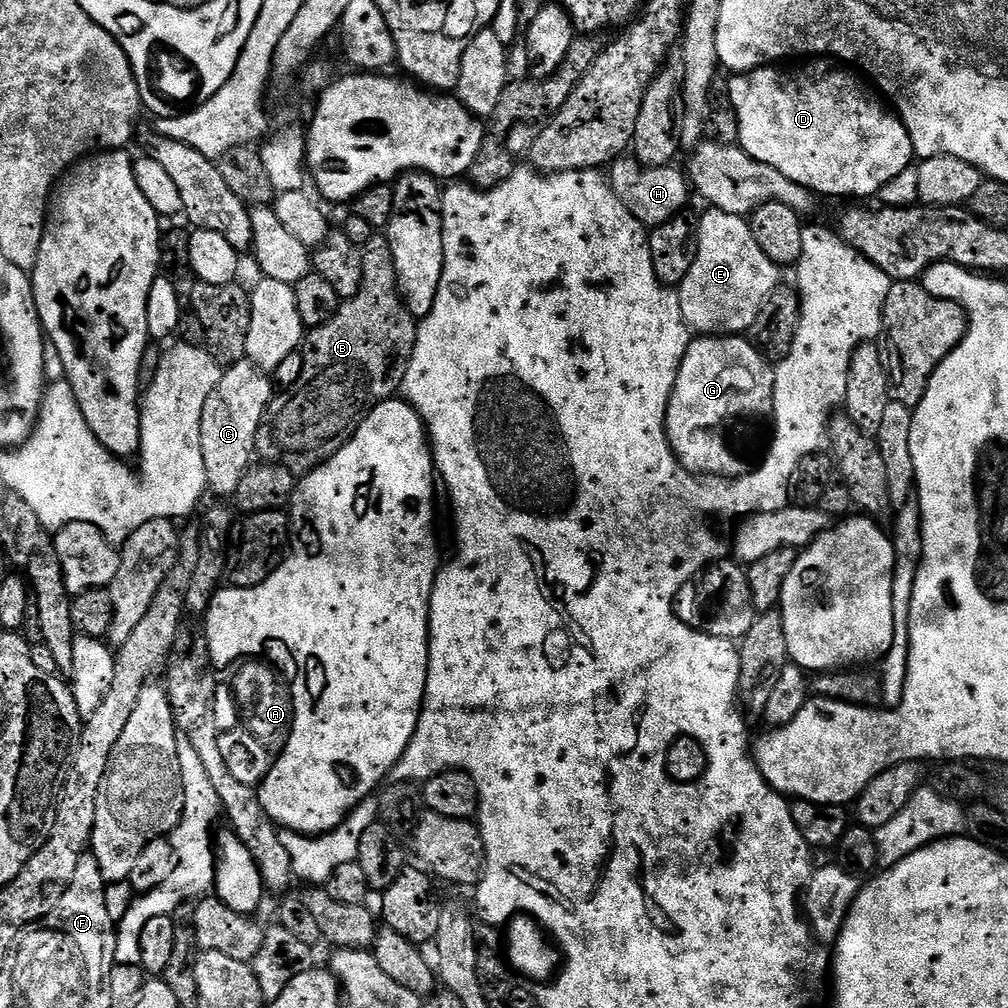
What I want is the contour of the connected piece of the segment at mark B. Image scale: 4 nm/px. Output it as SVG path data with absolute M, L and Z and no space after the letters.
M375 234L370 238L370 242L366 242L362 248L362 286L358 290L358 294L356 294L354 298L343 301L338 310L338 314L334 314L334 318L330 318L330 322L326 322L321 328L311 329L311 331L305 335L302 341L302 351L304 353L302 378L298 378L296 384L293 384L291 388L283 389L279 395L269 402L268 409L265 410L262 422L258 426L258 434L256 435L257 453L259 453L265 461L281 464L282 467L290 469L293 474L312 472L318 465L326 463L343 444L352 440L352 435L356 433L360 423L362 423L383 400L393 399L393 397L401 391L404 379L406 378L406 370L410 366L410 358L414 354L417 327L417 321L406 310L404 299L400 297L400 291L396 285L394 254L390 250L388 237L384 234Z

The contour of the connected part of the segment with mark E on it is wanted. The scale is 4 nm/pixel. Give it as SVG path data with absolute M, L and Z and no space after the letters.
M714 207L707 209L704 217L699 217L696 226L696 257L694 266L690 266L690 274L678 285L682 318L689 329L700 336L735 336L747 333L754 326L754 318L758 318L758 310L770 298L776 288L781 287L781 269L758 246L752 233L752 225L743 216L726 214Z

